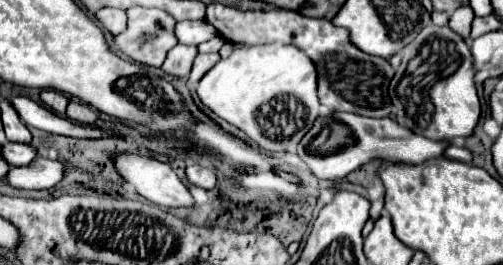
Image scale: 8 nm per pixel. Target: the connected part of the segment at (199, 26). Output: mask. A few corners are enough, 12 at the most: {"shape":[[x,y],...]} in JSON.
{"shape":[[205,20],[175,24],[181,44],[199,46],[217,32]]}

